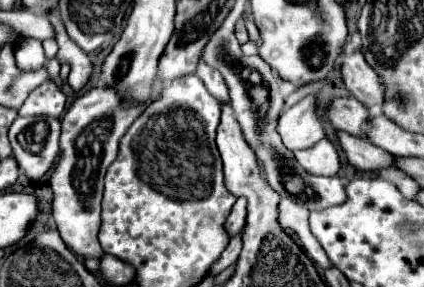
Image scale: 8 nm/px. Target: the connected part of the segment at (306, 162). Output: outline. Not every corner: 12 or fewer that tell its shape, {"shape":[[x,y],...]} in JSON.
{"shape":[[327,139],[295,151],[311,175],[331,177],[339,171],[339,153]]}

